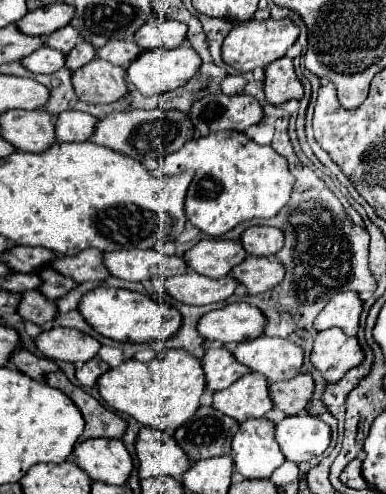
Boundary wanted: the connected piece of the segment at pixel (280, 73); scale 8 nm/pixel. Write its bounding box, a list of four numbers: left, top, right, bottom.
[264,58,304,106]

